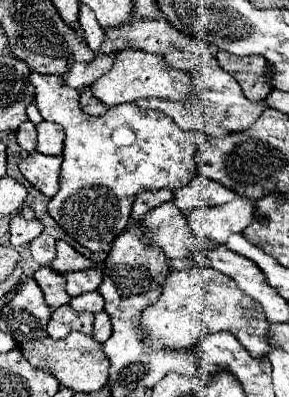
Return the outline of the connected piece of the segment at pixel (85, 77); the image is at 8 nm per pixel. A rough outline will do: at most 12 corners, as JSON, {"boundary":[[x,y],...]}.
{"boundary":[[118,52],[100,54],[88,64],[74,64],[64,74],[68,86],[82,92],[110,70]]}

